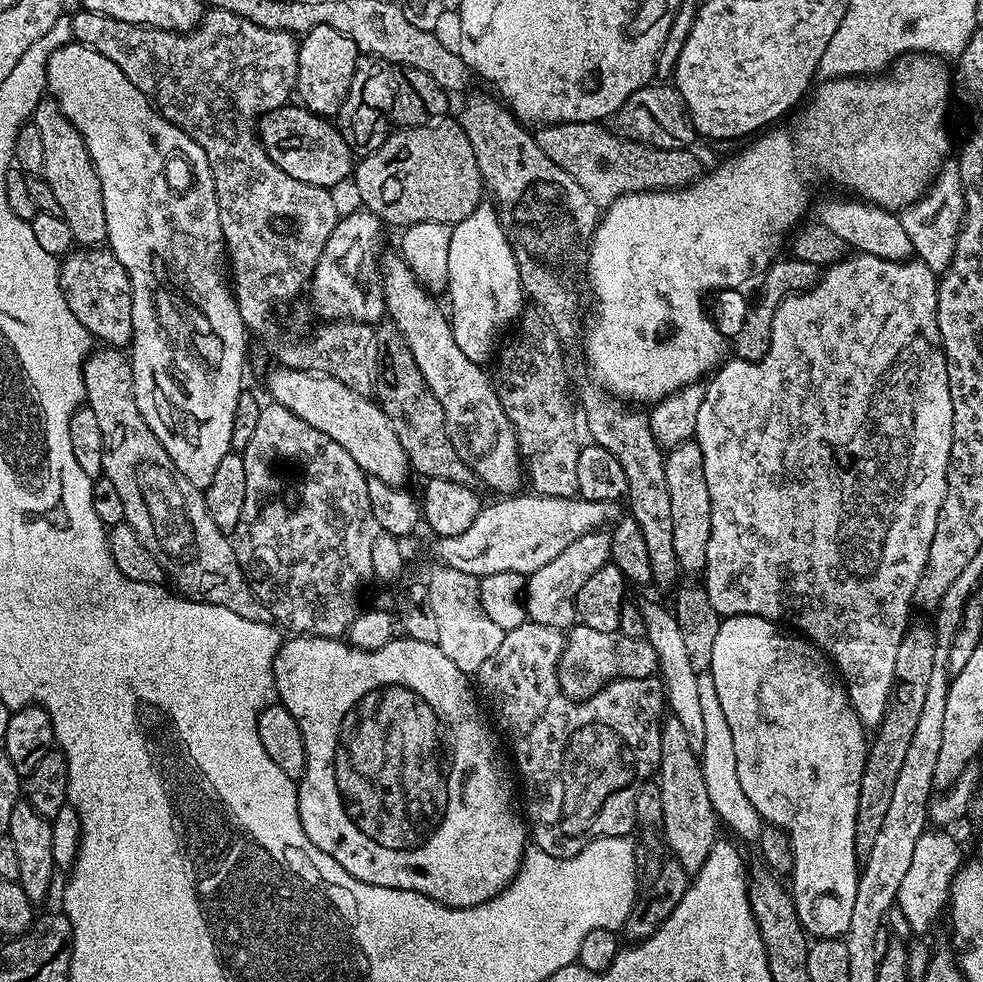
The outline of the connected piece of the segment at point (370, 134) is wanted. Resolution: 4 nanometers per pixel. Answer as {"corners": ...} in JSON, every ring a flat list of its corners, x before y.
{"corners":[[362,54,357,58,354,78,350,82,350,94,346,94,346,102,338,117,338,127,342,138,346,138,353,153,367,154,378,150,378,146,382,146,382,142,386,142,386,138,390,135,390,129,394,124,392,118,393,82,394,68,387,60,367,54]]}

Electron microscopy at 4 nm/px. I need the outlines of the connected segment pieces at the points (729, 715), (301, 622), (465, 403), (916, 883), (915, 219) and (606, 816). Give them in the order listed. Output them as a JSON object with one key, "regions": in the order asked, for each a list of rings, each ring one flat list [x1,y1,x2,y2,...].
{"regions":[[[726,616,718,626,718,634,714,637,714,658,708,671,714,678,714,690,718,690,718,702,722,702,722,714,726,714,726,723,730,725,730,734,734,734,734,754,738,761,738,782,742,782,742,790,746,798,750,798,750,806,758,810,761,821,773,828,782,828,790,838,790,846,794,854,794,866,790,873,790,891,796,913,805,933,812,938,829,936,843,937,850,926,850,914,854,911,854,894,858,894,860,868,856,854,856,819,858,818,858,786,862,782,864,759,868,757,869,741,864,740,866,729,858,714,852,709,848,692,844,688,843,679,838,675,833,663,812,643,800,634,785,630,777,621,767,620,761,616]],[[271,402,261,407,258,414,258,427,254,429,254,435,248,445,243,448,242,455,246,466,246,503,242,505,242,518,238,518,238,526,235,532,231,533,230,539,250,590,254,590,256,597,267,606,277,625,285,624,286,627,293,628,291,630,293,633,305,636,343,637,347,633,350,622,354,622,356,613,361,611,360,591,363,590,367,580,373,579,374,542,382,534,378,526,378,518,374,518,374,510,370,510,369,477,360,469,358,462,354,462,354,458,350,458,350,454,346,454,346,450,342,450,338,442,334,442,334,438,322,434,322,430,314,430,310,422,286,410,286,406]],[[385,255,378,268,378,283,384,290,384,310,387,319,402,334,406,346,410,346,410,354,414,354,414,362,418,362,418,370,422,370,422,378,426,378,426,386,438,398,442,406,442,414,446,418,446,434,450,434,450,442,454,442,454,450,458,450,458,458,470,466,477,481,481,480,488,488,493,488,496,494,512,494,522,484,522,461,520,447,514,434,514,426,510,418,506,418,506,410,502,410,502,402,496,393,496,386,491,375,484,373,485,369,475,364,466,354,462,354,458,342,454,342,451,319,436,305,437,297,423,287,416,275,410,270,403,255]],[[926,830,914,846,913,861,902,878,896,895,900,908,909,926,918,934,924,933,937,918,943,904,949,901,953,878,964,861,959,844,944,830]],[[945,166,920,199,899,213,902,230,906,230,912,243,915,259,937,274,944,273,952,264,956,253,956,235,964,223,964,187,960,184,960,169]],[[525,622,516,629,505,631,502,642,498,642,498,650,494,650,494,654,490,654,490,658,486,658,486,662,482,662,482,666,474,674,474,680,478,685,478,692,483,703,485,705,488,703,492,707,493,717,491,716,491,719,494,724,494,719,496,719,497,725,495,724,495,727,497,729,500,727,508,735,508,744,512,747,513,758,516,759,517,769,515,768,515,771,518,773,519,783,520,780,524,783,524,808,522,807,522,812,526,817,531,839,534,841,535,847,542,849,546,854,558,857,560,860,578,854,591,840,597,840,603,836,626,836,633,831,632,827,637,827,635,803,638,801,639,788,648,782,653,773,659,769,660,751,662,750,660,726,666,716,664,686,656,676,634,678,633,680,611,680,603,690,588,700,570,699,558,682,558,662,564,649,565,639,565,633,554,626]]]}

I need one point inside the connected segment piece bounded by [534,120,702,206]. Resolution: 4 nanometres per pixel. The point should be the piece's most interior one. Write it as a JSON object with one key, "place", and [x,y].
{"place":[607,166]}

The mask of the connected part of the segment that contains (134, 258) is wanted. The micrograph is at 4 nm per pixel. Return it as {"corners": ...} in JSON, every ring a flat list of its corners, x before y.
{"corners":[[75,42,62,46,50,54,46,66,48,75,47,91,51,99,62,110,62,114,82,134,86,142,86,150,94,162,94,170,98,174,98,182,102,182,102,202,106,210,107,247,122,262,126,274,130,278,132,287,132,342,130,345,130,363,132,366,132,381,134,382,134,398,138,402,138,410,142,418,146,418,146,426,154,430,158,442,170,454,170,462,195,488,206,489,210,486,210,478,214,478,214,470,218,470,218,462,226,458,228,452,233,451,232,431,234,430,234,410,238,407,238,398,244,384,244,355,248,352,249,333,243,324,242,316,236,305,233,295,233,285,230,283,230,272,226,267,226,249,222,222,218,218,218,198,214,190,214,178,210,170,210,162,206,158,206,150,194,142,194,138,187,136,178,126,174,126,157,112,152,101,106,58,106,54,98,54,98,50,87,48,85,44]]}

